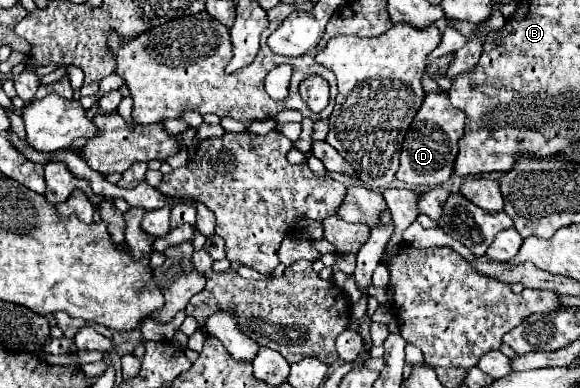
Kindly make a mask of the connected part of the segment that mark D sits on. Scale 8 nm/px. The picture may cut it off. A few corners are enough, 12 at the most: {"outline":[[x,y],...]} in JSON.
{"outline":[[428,93],[396,179],[436,187],[454,173],[466,113]]}

